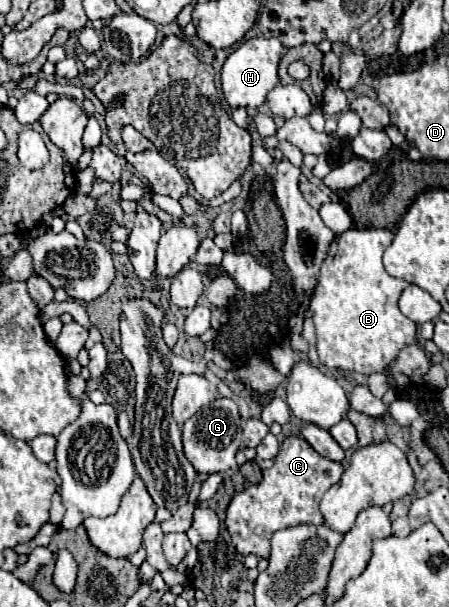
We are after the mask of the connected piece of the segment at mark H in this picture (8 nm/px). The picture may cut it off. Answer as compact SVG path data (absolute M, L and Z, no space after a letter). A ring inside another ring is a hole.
M251 37L241 43L223 63L221 69L221 87L227 103L231 107L249 107L257 109L265 103L267 93L279 83L277 65L283 57L285 47L279 39L265 39L265 37Z

